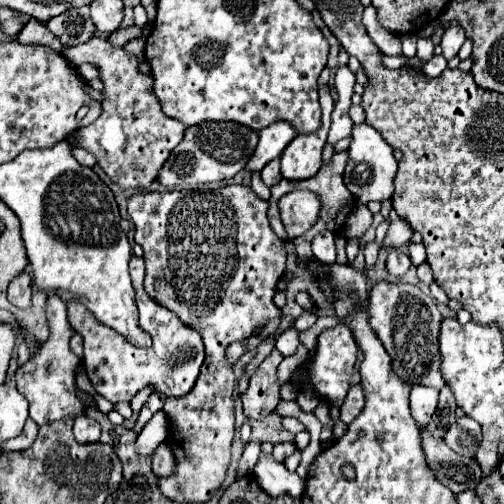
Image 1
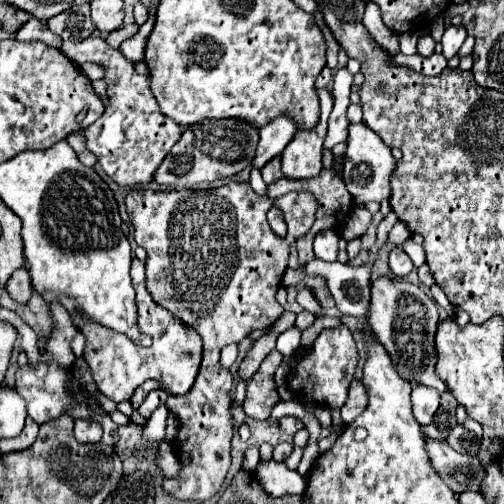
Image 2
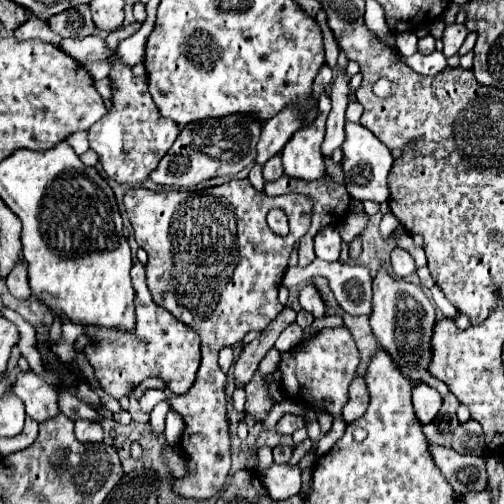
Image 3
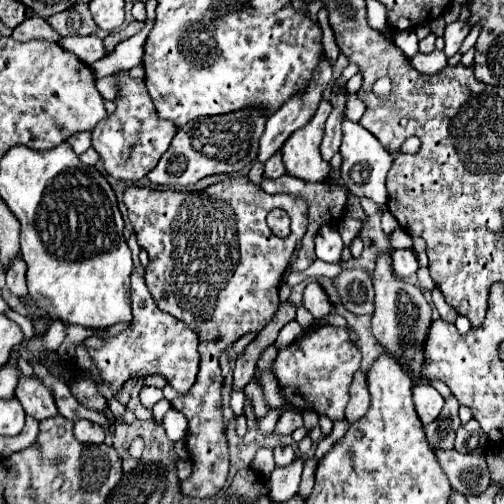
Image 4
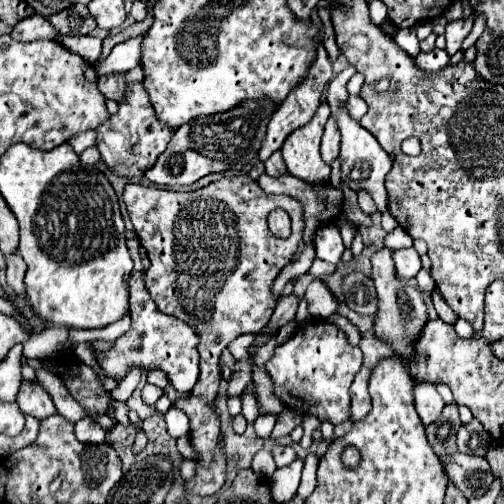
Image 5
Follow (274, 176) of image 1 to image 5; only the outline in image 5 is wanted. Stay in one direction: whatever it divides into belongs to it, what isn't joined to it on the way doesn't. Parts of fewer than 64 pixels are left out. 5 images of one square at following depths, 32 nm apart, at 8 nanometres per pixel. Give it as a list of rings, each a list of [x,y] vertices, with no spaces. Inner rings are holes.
[[[276,150],[276,152],[274,152],[274,154],[264,162],[264,166],[266,166],[266,172],[268,172],[270,176],[286,174],[286,164],[284,164],[284,160],[282,160],[280,150]]]

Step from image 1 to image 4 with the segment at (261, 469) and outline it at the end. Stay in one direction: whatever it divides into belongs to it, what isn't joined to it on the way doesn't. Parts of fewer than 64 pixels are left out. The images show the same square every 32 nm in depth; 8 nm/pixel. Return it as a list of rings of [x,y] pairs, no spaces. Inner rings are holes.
[[[294,460],[290,466],[284,468],[274,468],[274,472],[266,478],[268,490],[272,500],[276,502],[286,502],[298,492],[300,484],[300,474],[302,474],[302,460]]]

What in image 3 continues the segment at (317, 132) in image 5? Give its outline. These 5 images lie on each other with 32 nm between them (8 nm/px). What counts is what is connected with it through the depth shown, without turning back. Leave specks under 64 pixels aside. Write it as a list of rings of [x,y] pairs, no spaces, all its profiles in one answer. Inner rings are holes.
[[[320,96],[316,120],[300,128],[282,150],[284,172],[300,180],[320,180],[326,176],[324,158],[320,154],[320,144],[324,140],[324,124],[330,114],[330,98]]]

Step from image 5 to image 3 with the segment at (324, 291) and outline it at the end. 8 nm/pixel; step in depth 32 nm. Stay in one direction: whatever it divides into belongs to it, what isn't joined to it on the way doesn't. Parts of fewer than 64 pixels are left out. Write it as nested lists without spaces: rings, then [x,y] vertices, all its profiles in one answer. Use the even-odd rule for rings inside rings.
[[[306,284],[304,290],[300,290],[300,306],[304,310],[308,310],[314,318],[326,316],[326,310],[328,310],[324,298],[320,296],[320,292],[318,292],[318,288],[314,284]]]

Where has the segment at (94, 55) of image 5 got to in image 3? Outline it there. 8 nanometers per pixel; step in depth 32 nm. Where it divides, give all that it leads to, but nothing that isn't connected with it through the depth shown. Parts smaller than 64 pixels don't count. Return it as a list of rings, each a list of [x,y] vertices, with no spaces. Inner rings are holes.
[[[86,36],[86,38],[64,38],[60,48],[74,56],[78,62],[94,62],[94,60],[112,60],[114,52],[110,52],[102,38]]]

